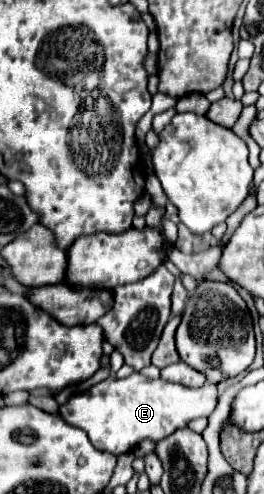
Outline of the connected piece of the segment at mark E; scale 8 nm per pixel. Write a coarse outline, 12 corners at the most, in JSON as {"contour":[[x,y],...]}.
{"contour":[[134,372],[60,406],[94,448],[132,452],[218,404],[188,388]]}

